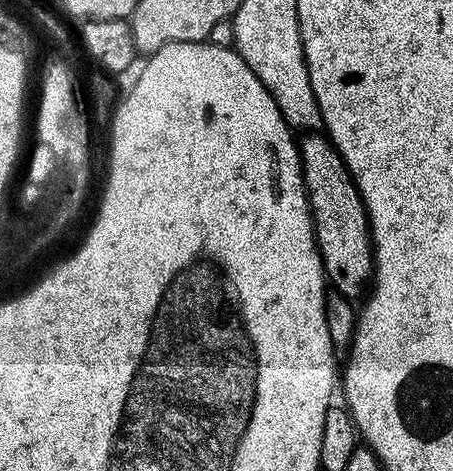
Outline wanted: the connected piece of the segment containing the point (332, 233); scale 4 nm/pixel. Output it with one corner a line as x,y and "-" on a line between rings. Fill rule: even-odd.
308,132
299,139
300,167
304,169
304,191
308,193
308,207
312,210
312,230
316,234
316,246
320,250
320,263
324,266
324,277
331,289
337,290
343,298
363,299
366,287
374,278
372,257
372,229
368,226
368,213
362,196
346,168
342,156
336,150
332,139
320,132

